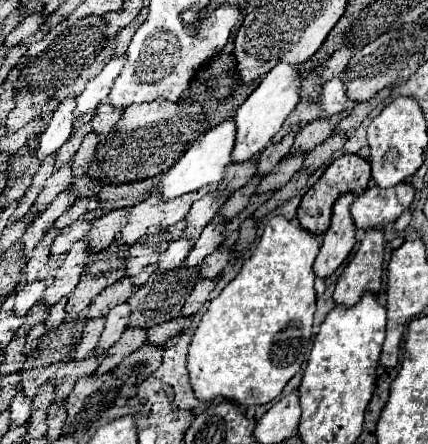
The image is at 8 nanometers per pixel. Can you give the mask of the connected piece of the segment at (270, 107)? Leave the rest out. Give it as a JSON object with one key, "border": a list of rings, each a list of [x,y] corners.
{"border":[[[289,63],[275,65],[273,71],[261,79],[257,89],[247,97],[247,101],[243,105],[237,107],[237,111],[233,115],[233,121],[235,121],[235,147],[231,153],[233,163],[251,159],[253,155],[257,155],[259,151],[263,151],[269,145],[271,137],[281,129],[285,117],[299,103],[299,99],[301,99],[299,87],[301,87],[301,79],[297,73],[297,65],[289,65]]]}

